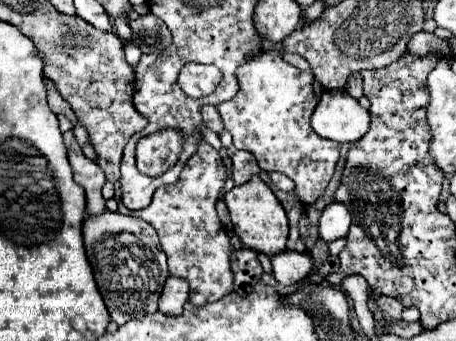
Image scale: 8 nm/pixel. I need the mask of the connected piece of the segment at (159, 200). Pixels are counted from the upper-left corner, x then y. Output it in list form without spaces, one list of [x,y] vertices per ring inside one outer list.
[[[200,142],[192,158],[188,158],[186,166],[182,168],[180,178],[174,184],[164,186],[164,194],[153,195],[148,207],[132,212],[120,202],[120,210],[124,214],[142,218],[144,222],[154,226],[162,250],[168,256],[170,274],[188,280],[190,284],[188,300],[194,306],[216,302],[234,290],[232,286],[234,274],[230,268],[232,244],[216,214],[216,200],[220,198],[224,182],[226,182],[226,166],[218,150],[214,150],[206,142]]]

